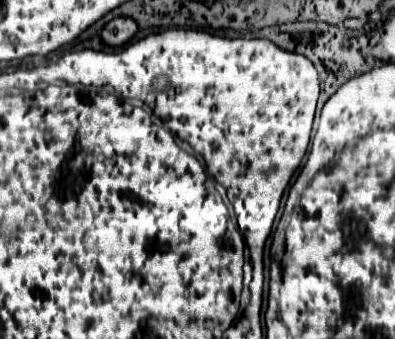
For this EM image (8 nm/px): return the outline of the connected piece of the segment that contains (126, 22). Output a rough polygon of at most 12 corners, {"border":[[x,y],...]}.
{"border":[[115,17],[103,27],[107,45],[123,45],[137,33],[131,17]]}

